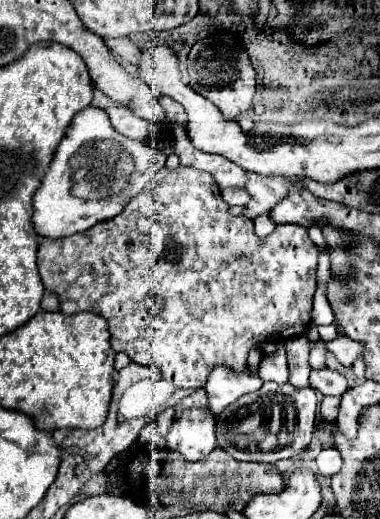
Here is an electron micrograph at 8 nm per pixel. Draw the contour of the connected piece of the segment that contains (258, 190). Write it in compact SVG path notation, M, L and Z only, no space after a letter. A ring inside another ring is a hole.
M245 173L247 175L247 191L253 197L253 201L247 205L247 217L253 219L265 211L271 211L277 201L281 201L289 187L291 187L291 179L287 179L287 183L275 183L273 177L263 177L257 173Z

